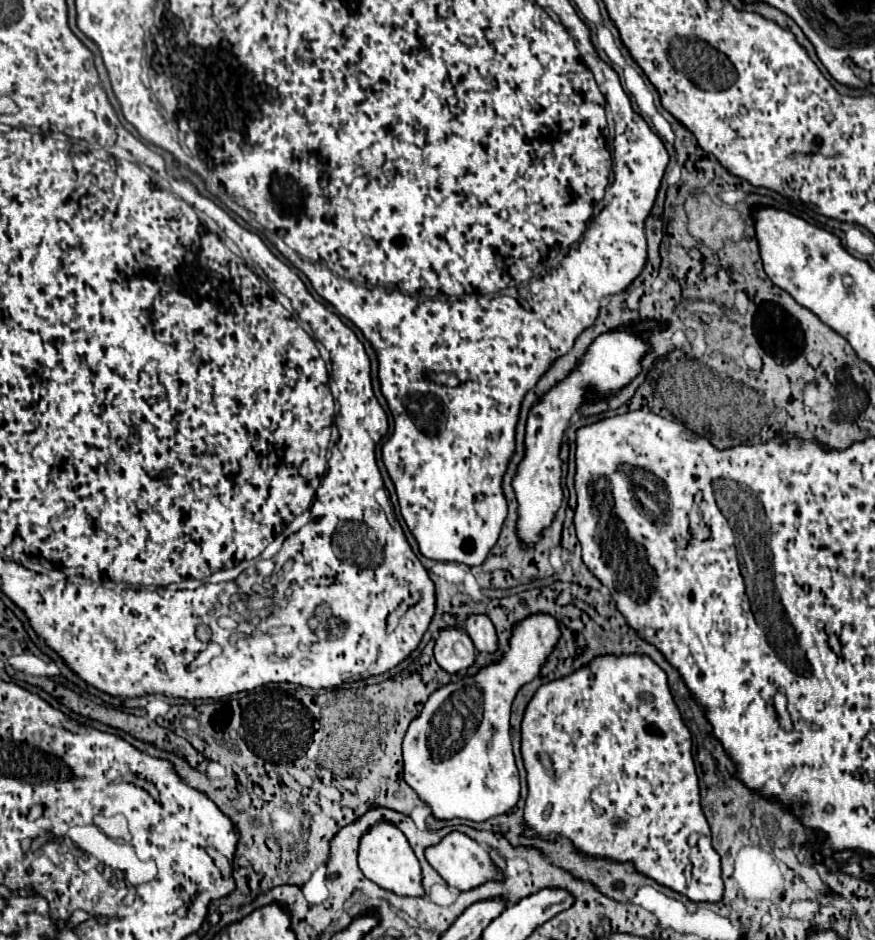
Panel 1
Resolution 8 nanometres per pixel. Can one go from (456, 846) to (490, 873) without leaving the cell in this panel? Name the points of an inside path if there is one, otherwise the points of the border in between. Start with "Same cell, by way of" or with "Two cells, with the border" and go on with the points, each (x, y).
Same cell, by way of (474, 868)

